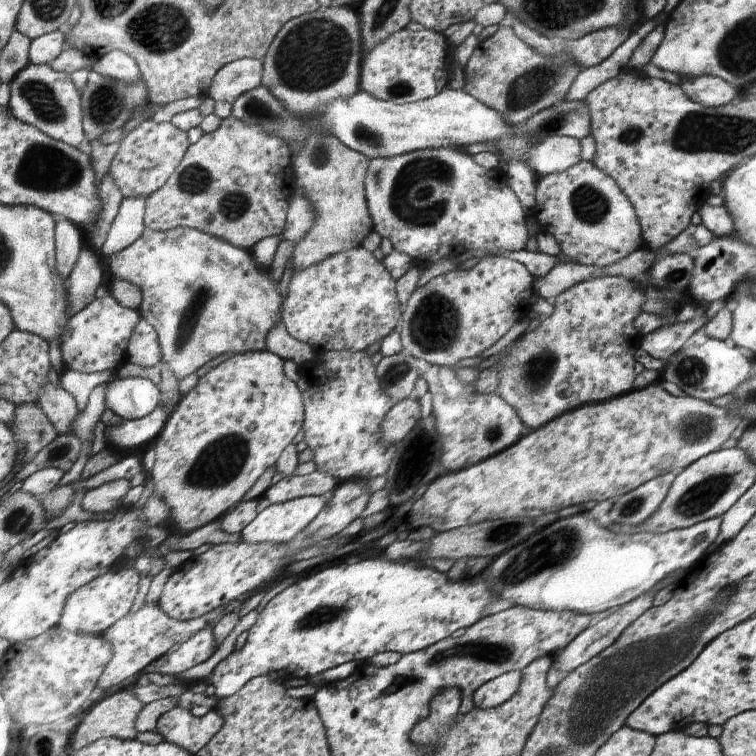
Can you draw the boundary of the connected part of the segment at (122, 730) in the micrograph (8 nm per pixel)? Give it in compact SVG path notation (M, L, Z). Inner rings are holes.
M128 688L98 700L94 710L86 712L71 736L70 746L74 752L84 749L98 738L134 739L134 716L138 714L136 704L136 695L132 696Z

